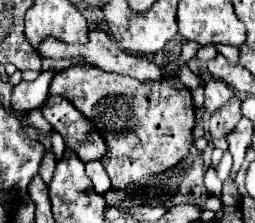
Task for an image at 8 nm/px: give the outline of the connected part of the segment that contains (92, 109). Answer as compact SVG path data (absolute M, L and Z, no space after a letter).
M73 65L55 73L51 81L51 95L61 95L71 101L87 119L95 123L97 131L107 141L111 159L103 159L103 165L111 177L113 189L125 189L129 183L135 183L145 175L159 175L173 169L189 155L193 145L195 107L191 91L177 77L163 77L163 81L135 81L133 77L119 77L117 73L107 73L93 65Z

